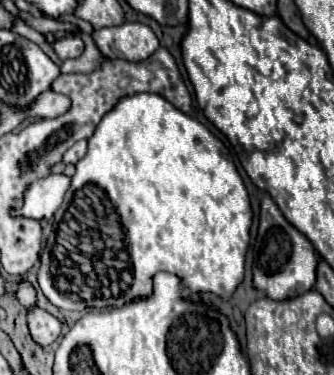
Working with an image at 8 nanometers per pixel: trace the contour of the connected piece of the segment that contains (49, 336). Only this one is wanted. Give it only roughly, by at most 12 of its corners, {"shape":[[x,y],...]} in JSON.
{"shape":[[41,308],[29,312],[31,336],[47,346],[59,336],[61,322]]}

